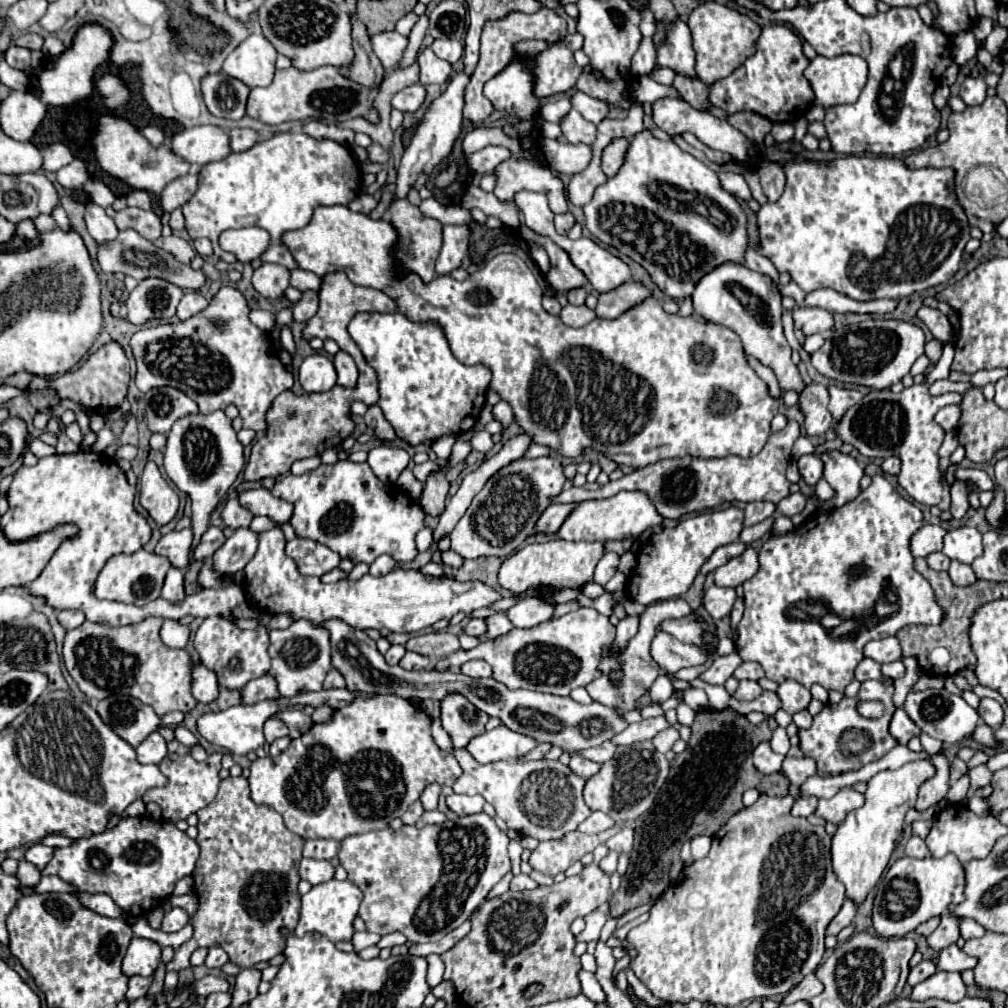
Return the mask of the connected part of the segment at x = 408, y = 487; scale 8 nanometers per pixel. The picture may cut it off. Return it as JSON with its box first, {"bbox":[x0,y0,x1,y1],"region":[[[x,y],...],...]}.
{"bbox":[397,469,425,501],"region":[[[405,469],[405,471],[401,473],[397,485],[399,485],[399,487],[401,487],[401,489],[411,497],[411,499],[415,499],[415,501],[419,501],[421,491],[423,491],[423,487],[425,487],[421,481],[415,479],[415,475],[411,473],[411,469]]]}

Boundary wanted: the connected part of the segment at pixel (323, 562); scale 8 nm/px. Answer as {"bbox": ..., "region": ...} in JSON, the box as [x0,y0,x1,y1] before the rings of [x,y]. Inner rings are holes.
{"bbox":[285,539,341,577],"region":[[[313,539],[287,541],[285,553],[297,563],[297,569],[303,575],[315,575],[315,577],[335,569],[341,561],[341,557],[335,551]]]}

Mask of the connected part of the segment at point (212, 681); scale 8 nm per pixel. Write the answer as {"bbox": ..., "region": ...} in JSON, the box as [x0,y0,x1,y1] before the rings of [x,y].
{"bbox":[191,661,219,703],"region":[[[193,661],[193,683],[191,683],[191,695],[199,703],[213,703],[219,697],[219,683],[213,671],[205,669],[199,661]]]}

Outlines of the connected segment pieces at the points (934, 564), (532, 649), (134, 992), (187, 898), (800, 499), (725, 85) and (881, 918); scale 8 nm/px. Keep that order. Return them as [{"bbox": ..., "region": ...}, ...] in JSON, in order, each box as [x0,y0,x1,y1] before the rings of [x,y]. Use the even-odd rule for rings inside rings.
[{"bbox":[927,553,951,571],"region":[[[931,553],[931,555],[927,557],[927,565],[929,565],[931,569],[937,569],[937,571],[947,571],[949,565],[951,565],[951,559],[945,557],[943,553]]]},{"bbox":[435,607,615,695],"region":[[[581,607],[557,619],[549,619],[531,629],[511,629],[497,639],[483,639],[475,649],[455,651],[441,657],[435,667],[444,672],[451,665],[463,665],[471,659],[483,659],[493,669],[493,679],[505,683],[509,689],[529,689],[553,695],[569,695],[575,687],[585,687],[599,677],[597,663],[605,645],[613,643],[615,625],[597,609]]]},{"bbox":[127,975,153,1001],"region":[[[133,975],[129,979],[129,989],[127,989],[127,1001],[135,1001],[135,999],[141,999],[145,997],[147,989],[151,987],[153,983],[153,975],[149,977],[141,977],[141,975]]]},{"bbox":[169,895,199,915],"region":[[[173,895],[169,899],[169,903],[171,903],[171,907],[183,907],[189,915],[193,915],[197,911],[197,905],[199,905],[199,901],[197,901],[195,895],[181,895],[181,897]]]},{"bbox":[777,491,807,517],"region":[[[799,491],[799,493],[791,493],[789,497],[785,497],[785,499],[777,505],[777,509],[779,509],[781,515],[793,517],[793,515],[797,515],[797,513],[803,513],[805,505],[807,505],[807,497]]]},{"bbox":[711,25,813,123],"region":[[[785,25],[763,27],[757,41],[757,51],[743,67],[735,69],[729,77],[711,85],[711,103],[727,113],[755,111],[773,123],[793,123],[813,105],[813,87],[805,79],[803,71],[809,59],[803,53],[801,37]]]},{"bbox":[873,855,965,937],"region":[[[945,855],[941,859],[925,857],[897,859],[885,873],[885,879],[877,885],[875,907],[873,907],[873,927],[881,937],[903,937],[915,931],[921,923],[937,917],[949,909],[953,903],[965,899],[965,869],[955,855]]]}]

